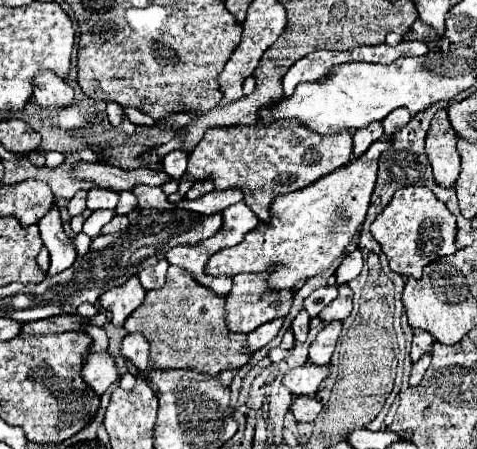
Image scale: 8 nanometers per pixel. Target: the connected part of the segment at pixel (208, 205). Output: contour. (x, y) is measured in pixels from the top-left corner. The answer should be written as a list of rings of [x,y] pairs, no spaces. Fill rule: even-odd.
[[[233,188],[233,190],[213,190],[197,200],[181,200],[177,202],[177,208],[183,210],[191,210],[191,212],[199,212],[199,214],[215,214],[215,212],[223,212],[229,204],[241,202],[243,200],[243,192]]]

